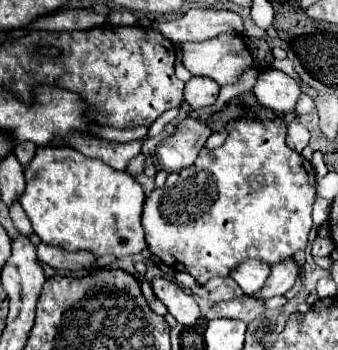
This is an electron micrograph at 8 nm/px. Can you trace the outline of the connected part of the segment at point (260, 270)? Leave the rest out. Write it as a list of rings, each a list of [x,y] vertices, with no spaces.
[[[247,260],[247,262],[241,262],[241,266],[237,270],[233,270],[231,278],[241,286],[241,290],[249,296],[257,294],[265,280],[269,276],[269,266],[263,264],[263,262],[257,262],[257,260]]]

